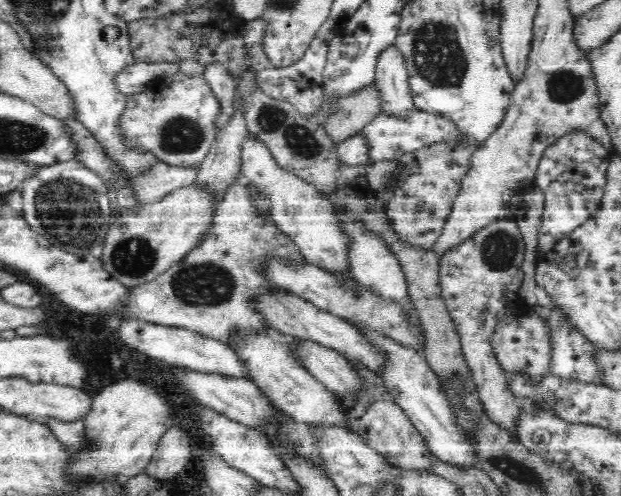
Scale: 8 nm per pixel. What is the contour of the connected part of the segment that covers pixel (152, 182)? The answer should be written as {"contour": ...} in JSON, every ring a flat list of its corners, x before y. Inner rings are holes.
{"contour":[[94,136,94,140,96,140,96,144,102,148,102,152,106,154,106,158,110,160,110,164,112,166,110,167,110,176,105,179,105,177,101,177,103,181,103,185,108,188,108,191,110,192,121,192,121,190,130,190,130,194,132,194,132,198,136,201,137,208,143,208,143,206,149,206,149,204,157,204,157,202,161,202,167,194,170,194,173,192,173,190,177,190,180,188,185,188,191,185,191,182,195,180,196,173,198,172,198,168,181,168,177,166,170,166,169,164,166,164,165,162,161,161,155,161,153,165,150,165,149,167,146,167,145,169,142,169,141,171,127,171,117,159,111,159,109,157,109,150,107,150,107,147,101,143,101,141,97,141,97,137]]}

